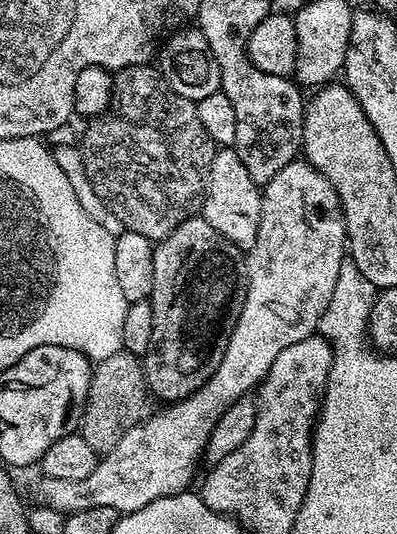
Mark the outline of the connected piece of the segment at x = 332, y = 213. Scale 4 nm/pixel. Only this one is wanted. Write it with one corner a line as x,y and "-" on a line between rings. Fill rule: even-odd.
295,160
287,164
271,179
264,183
261,195
261,215
259,232
255,244
244,255
245,299
239,320
232,330
227,351
219,368
209,378
208,383
181,402
174,402
168,408
161,408
158,414
150,413
131,432
126,432
119,439
114,450
109,450
98,461
95,472
87,480
55,480
42,477
37,494
40,505
50,506
60,514
83,512
83,508
115,508
118,515
130,514
139,508
147,508
160,498
169,498
173,494
186,493
189,481
193,478
193,469
197,460
204,455
208,438
215,424
225,414
227,408
239,398
252,393
265,378
275,358
285,348
312,337
315,328
322,323
324,310
331,304
339,279
339,268
347,258
347,235
345,217
341,211
341,201
327,176
319,173
314,166
304,160

